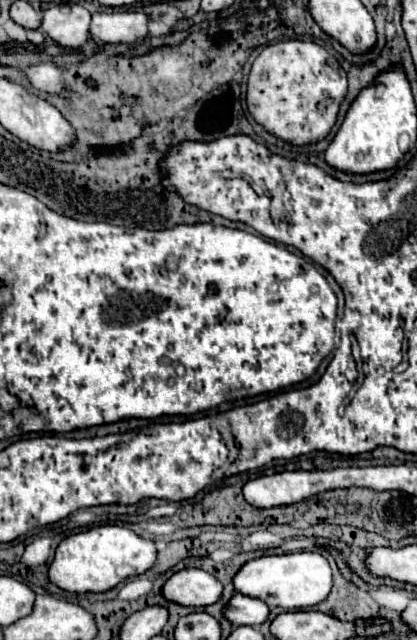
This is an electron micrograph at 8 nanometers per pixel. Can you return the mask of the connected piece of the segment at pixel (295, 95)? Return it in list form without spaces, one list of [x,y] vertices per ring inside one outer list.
[[[288,40],[264,48],[252,64],[248,80],[248,112],[276,138],[294,146],[324,140],[336,124],[340,104],[346,96],[346,72],[340,64],[322,54],[316,42]]]

